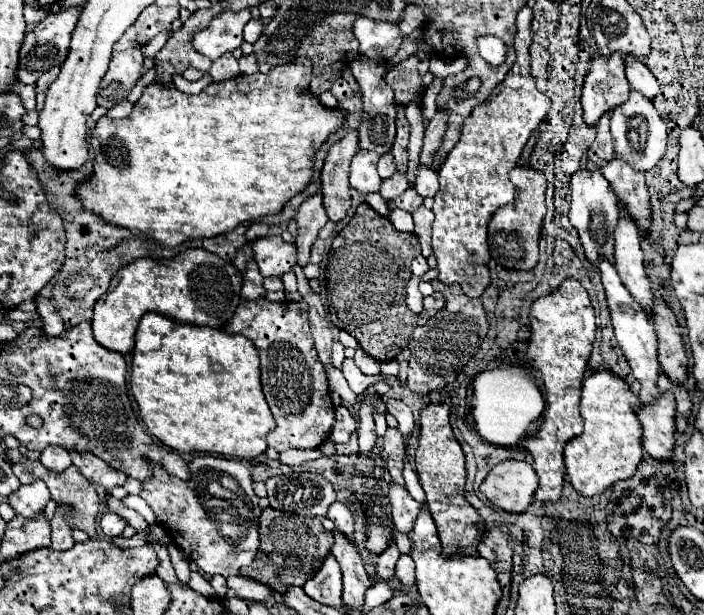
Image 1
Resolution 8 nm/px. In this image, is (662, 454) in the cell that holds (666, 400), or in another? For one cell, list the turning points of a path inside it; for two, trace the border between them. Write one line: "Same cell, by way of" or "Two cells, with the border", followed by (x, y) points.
Same cell, by way of (655, 446)

